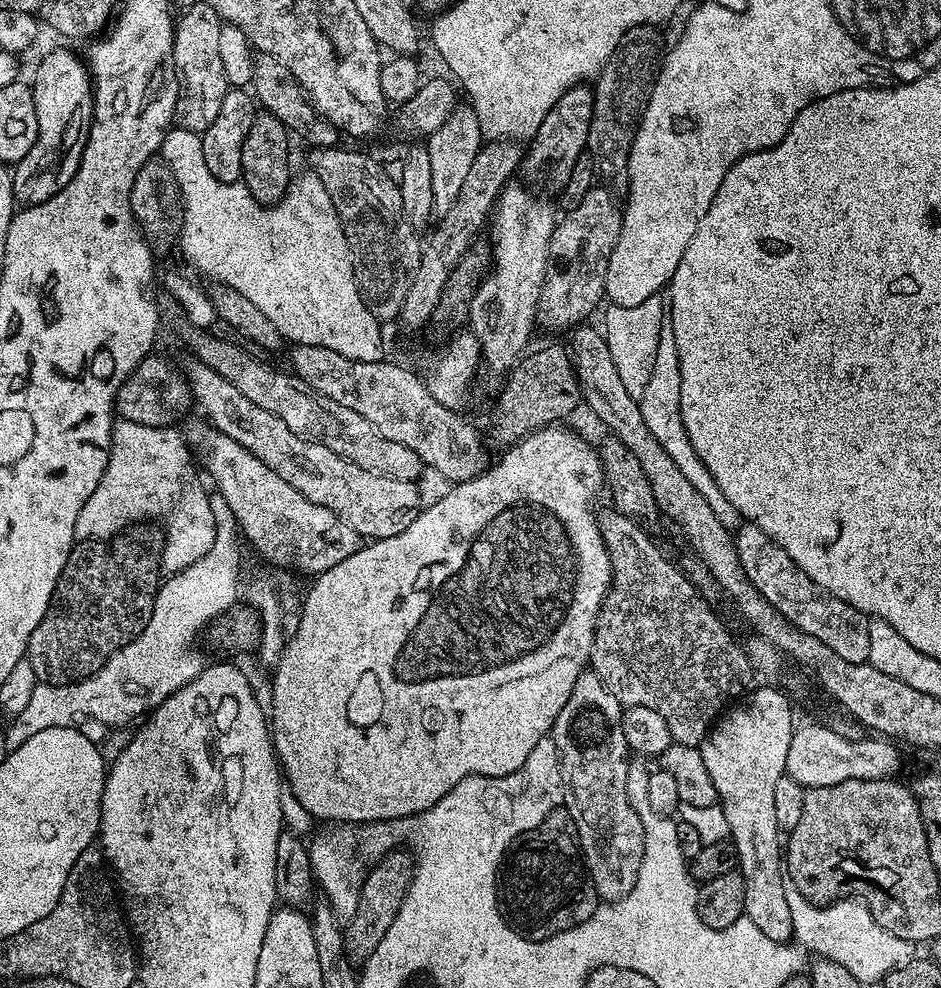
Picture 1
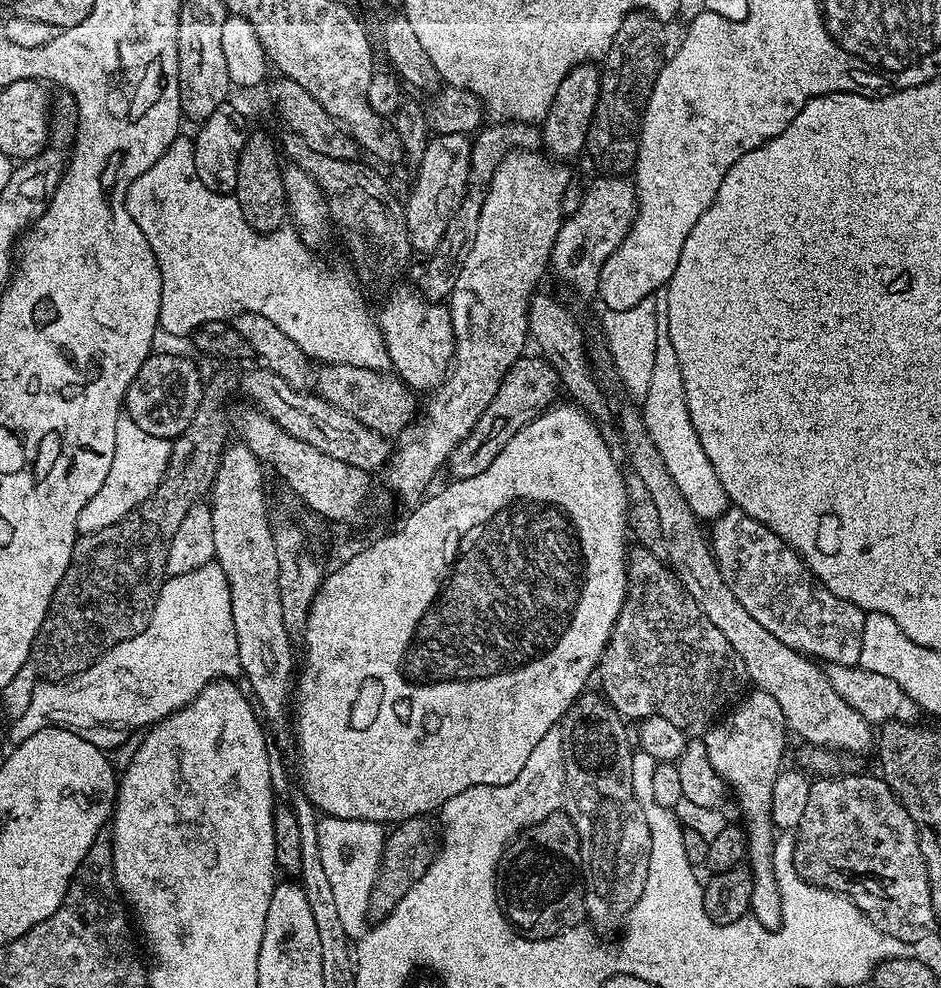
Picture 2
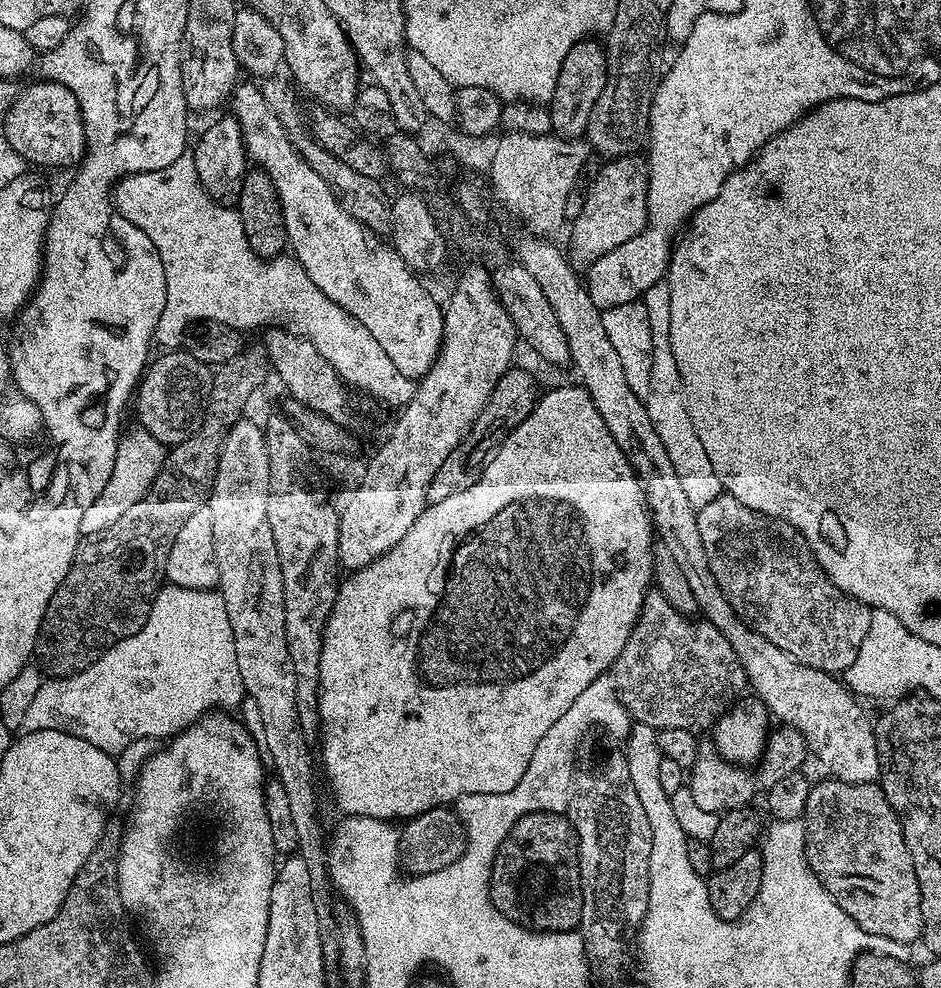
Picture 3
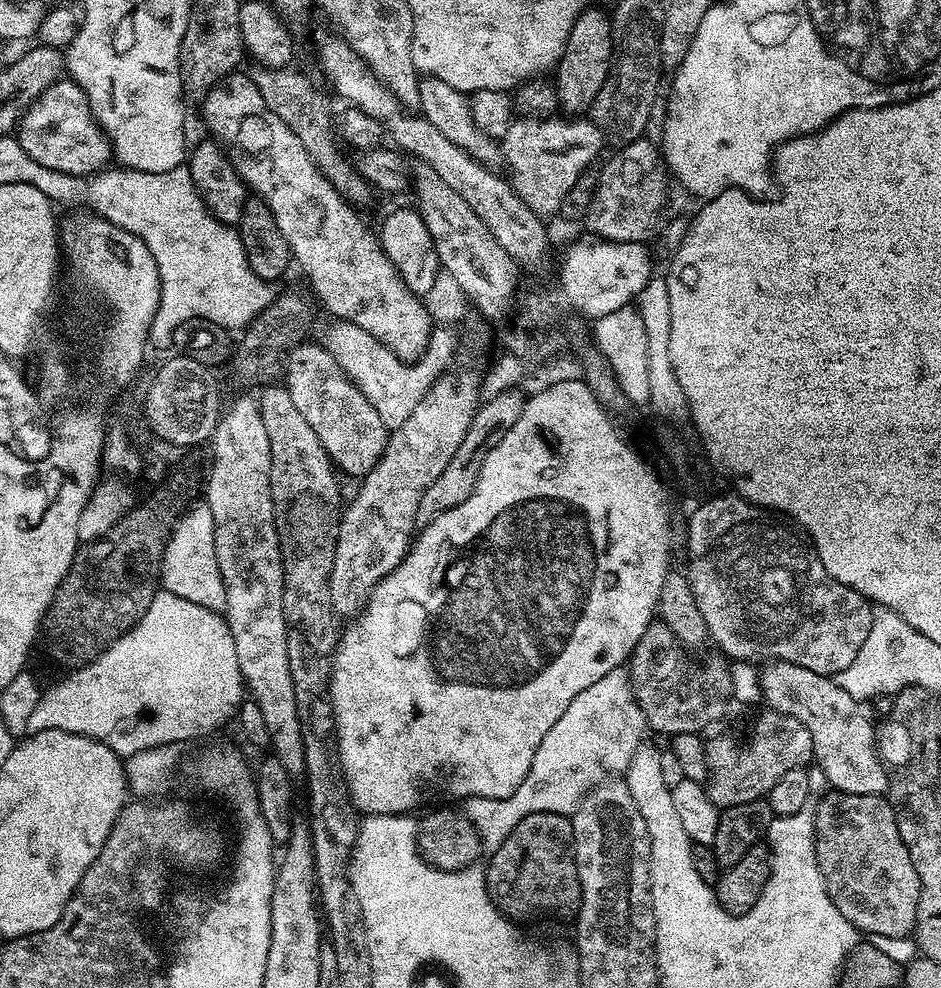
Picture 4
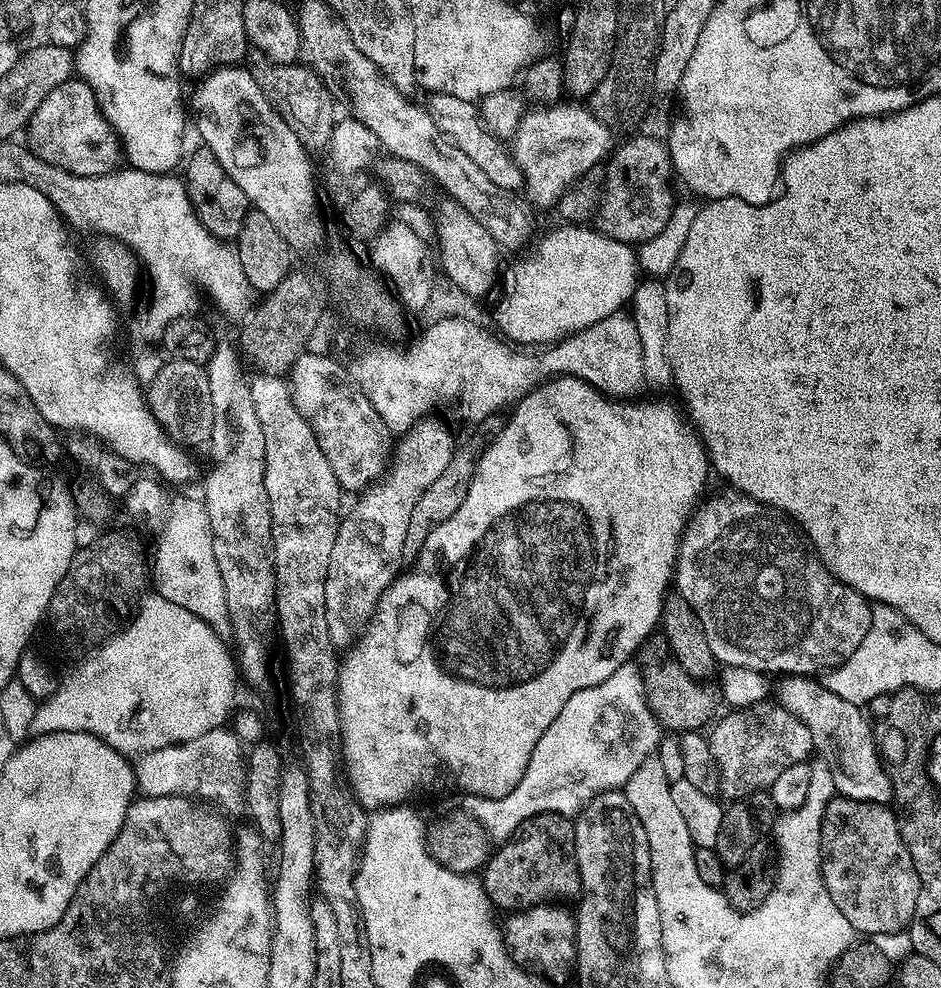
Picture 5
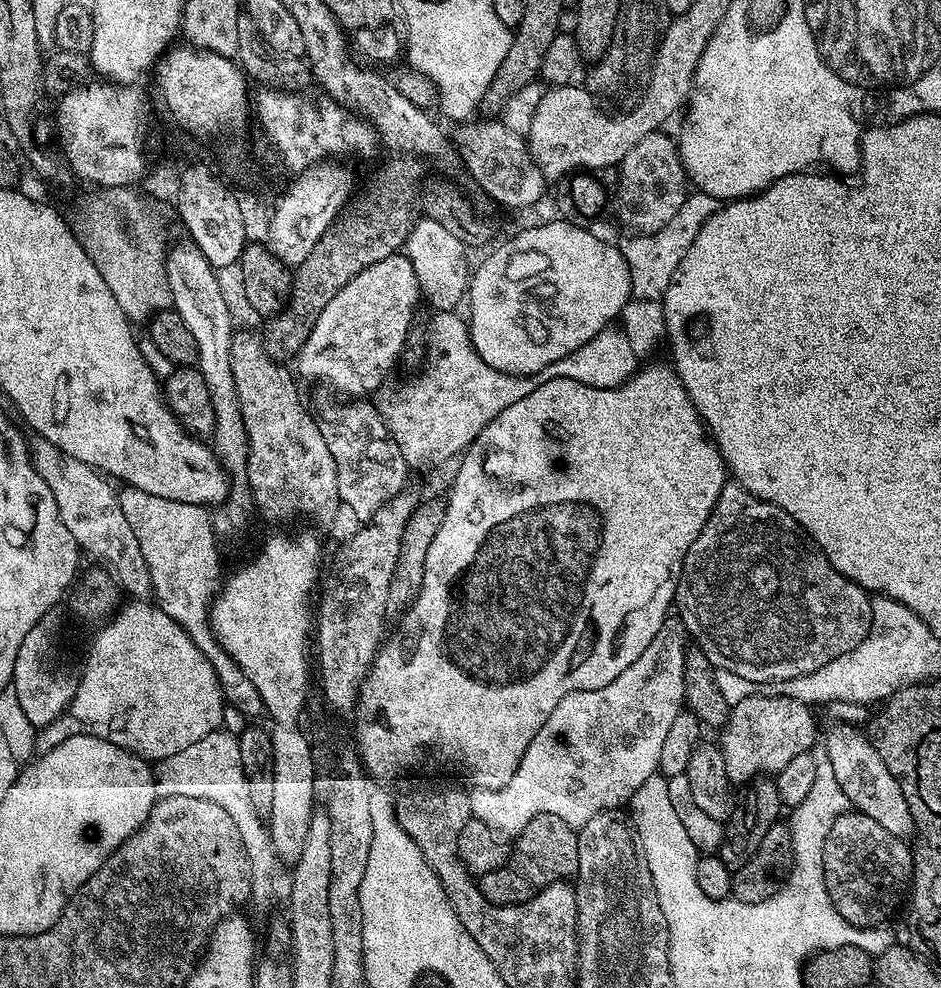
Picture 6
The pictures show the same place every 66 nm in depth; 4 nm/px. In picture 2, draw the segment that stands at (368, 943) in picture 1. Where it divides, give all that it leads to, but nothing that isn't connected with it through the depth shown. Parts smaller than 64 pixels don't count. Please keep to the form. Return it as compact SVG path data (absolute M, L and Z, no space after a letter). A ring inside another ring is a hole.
M427 817L403 820L387 835L383 862L380 864L368 903L369 913L373 919L381 920L392 913L409 897L430 865L435 863L440 842L437 833L436 836L434 834L435 825L432 826L429 822Z

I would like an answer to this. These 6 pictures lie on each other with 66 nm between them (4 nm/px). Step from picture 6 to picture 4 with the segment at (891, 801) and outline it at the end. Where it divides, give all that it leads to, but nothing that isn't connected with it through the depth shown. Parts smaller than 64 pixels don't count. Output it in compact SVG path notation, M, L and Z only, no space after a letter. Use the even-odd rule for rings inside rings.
M785 660L768 662L758 672L760 694L765 704L773 712L790 714L790 718L798 718L806 730L810 730L812 739L812 754L815 763L824 770L824 777L835 791L846 794L870 794L884 796L888 790L888 770L880 759L878 751L878 732L868 721L863 712L861 701L850 698L844 690L837 686L835 679L818 674L814 670L806 670L797 664L790 664Z

